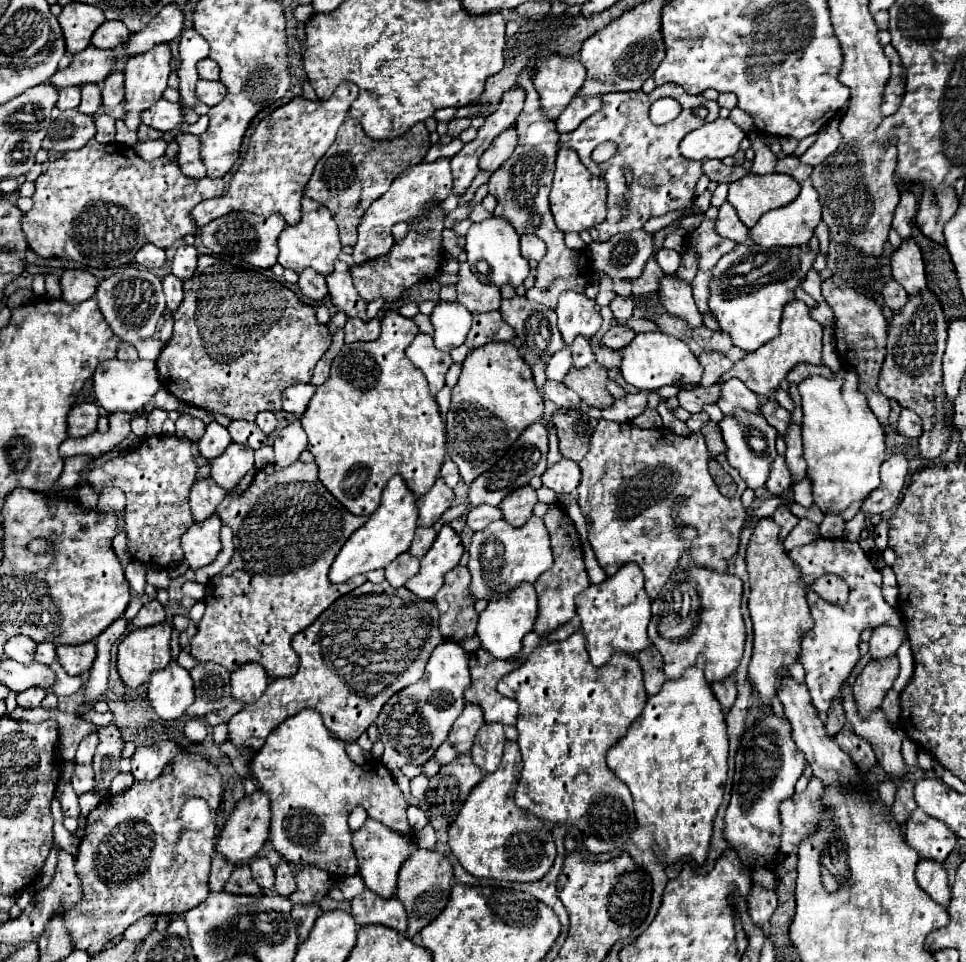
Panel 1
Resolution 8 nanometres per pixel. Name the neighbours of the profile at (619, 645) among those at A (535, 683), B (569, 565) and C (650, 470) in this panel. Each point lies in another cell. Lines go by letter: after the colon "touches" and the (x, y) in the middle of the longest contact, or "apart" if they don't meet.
A: touches (610, 657)
B: touches (576, 595)
C: touches (642, 574)

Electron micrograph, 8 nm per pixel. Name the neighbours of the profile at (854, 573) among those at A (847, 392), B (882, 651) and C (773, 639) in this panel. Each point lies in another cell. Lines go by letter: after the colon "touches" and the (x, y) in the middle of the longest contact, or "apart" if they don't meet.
A: touches (831, 538)
B: touches (888, 626)
C: touches (806, 600)

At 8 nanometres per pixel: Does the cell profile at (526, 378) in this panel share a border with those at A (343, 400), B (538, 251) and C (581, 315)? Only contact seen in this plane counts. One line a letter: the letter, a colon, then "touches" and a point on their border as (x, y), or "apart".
A: touches (445, 436)
B: apart
C: apart

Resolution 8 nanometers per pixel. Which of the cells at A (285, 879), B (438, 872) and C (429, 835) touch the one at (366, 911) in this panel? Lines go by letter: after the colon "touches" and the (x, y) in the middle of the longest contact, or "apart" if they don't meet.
A: apart
B: touches (405, 911)
C: apart

